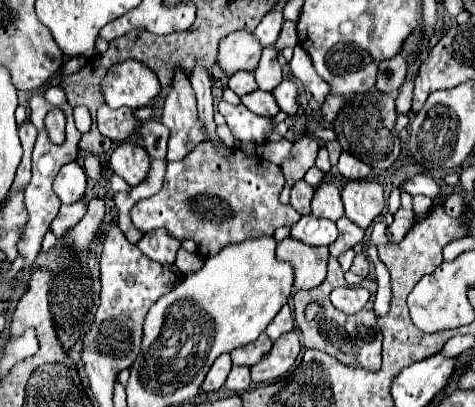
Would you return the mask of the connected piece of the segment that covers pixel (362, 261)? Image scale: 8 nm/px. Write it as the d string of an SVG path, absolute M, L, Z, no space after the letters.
M364 252L356 254L356 258L354 258L354 262L352 262L352 268L350 268L350 270L352 270L354 274L362 276L362 278L366 278L366 276L368 276L370 264L368 264L368 258L366 258L366 254L364 254Z

